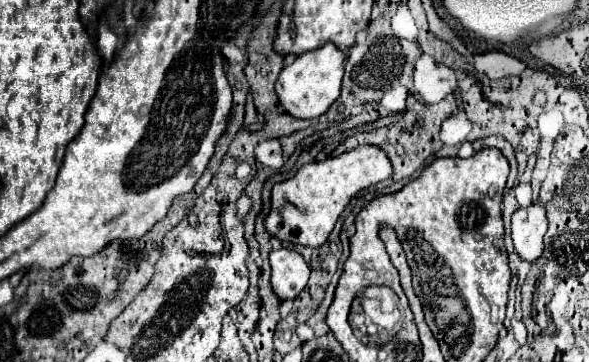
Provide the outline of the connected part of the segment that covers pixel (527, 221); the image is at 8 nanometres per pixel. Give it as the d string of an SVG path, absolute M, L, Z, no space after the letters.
M533 203L531 207L517 209L513 215L513 245L515 253L535 265L535 261L543 253L543 235L547 233L547 217L545 207L541 203Z

